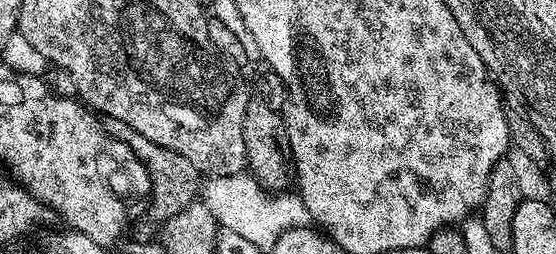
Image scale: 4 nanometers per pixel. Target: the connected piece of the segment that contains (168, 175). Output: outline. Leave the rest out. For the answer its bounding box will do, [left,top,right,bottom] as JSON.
[104,119,200,230]

